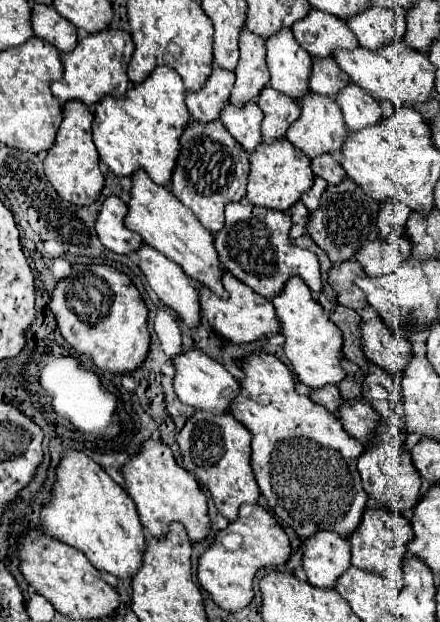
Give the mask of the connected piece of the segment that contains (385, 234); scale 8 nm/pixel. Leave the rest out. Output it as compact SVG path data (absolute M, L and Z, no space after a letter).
M387 200L387 204L381 206L381 212L377 216L379 226L379 238L381 240L393 240L405 232L405 222L411 208L405 204L399 204L397 200Z

